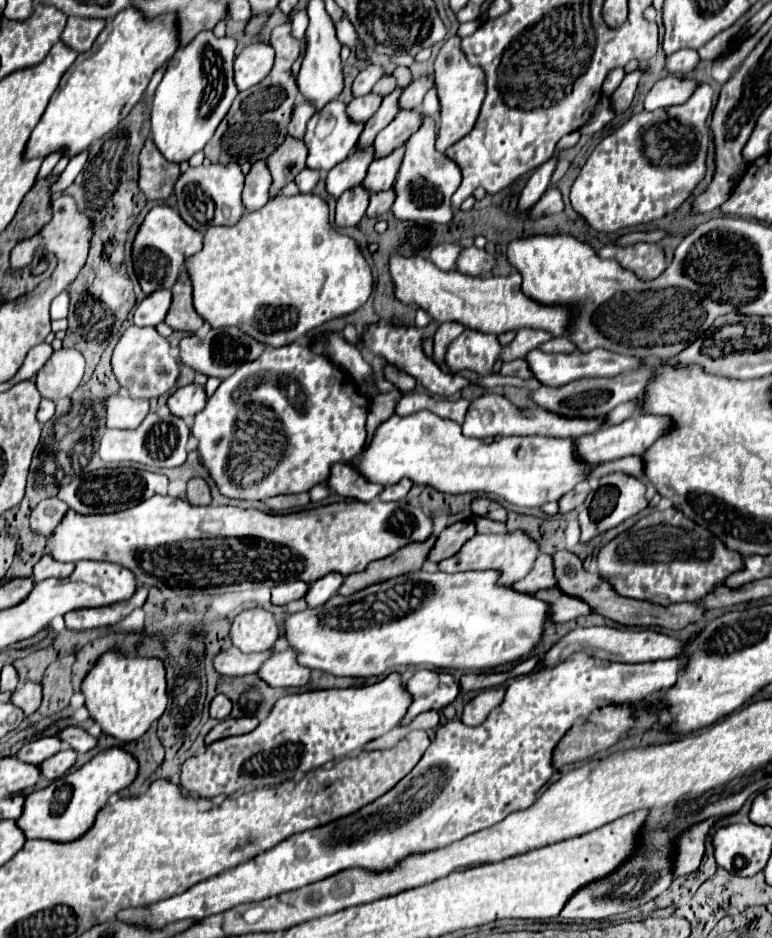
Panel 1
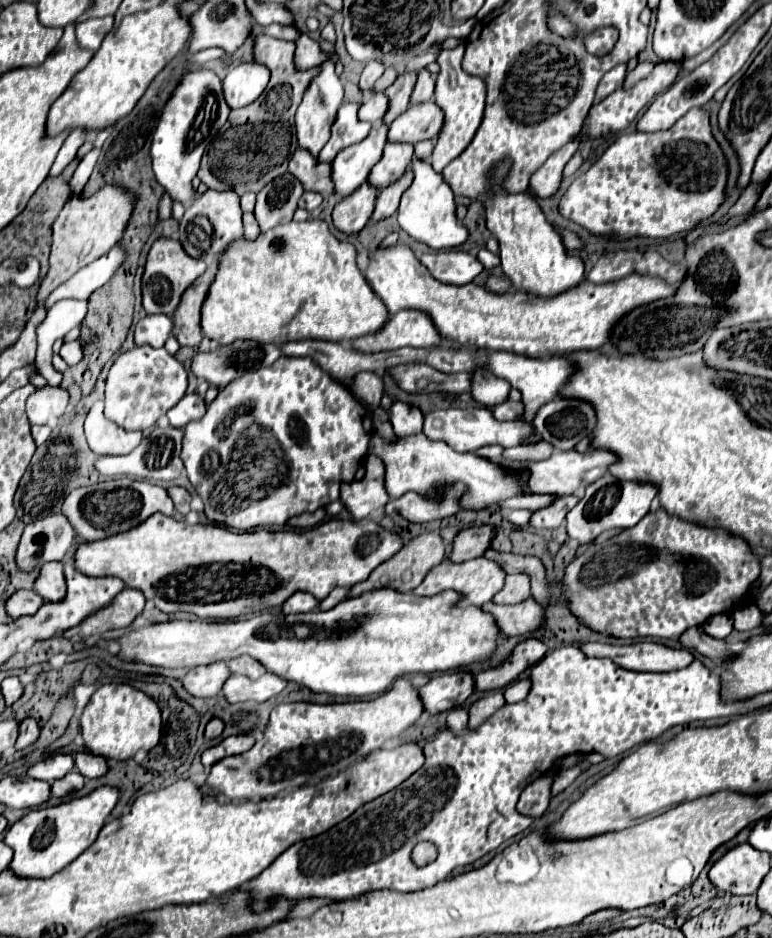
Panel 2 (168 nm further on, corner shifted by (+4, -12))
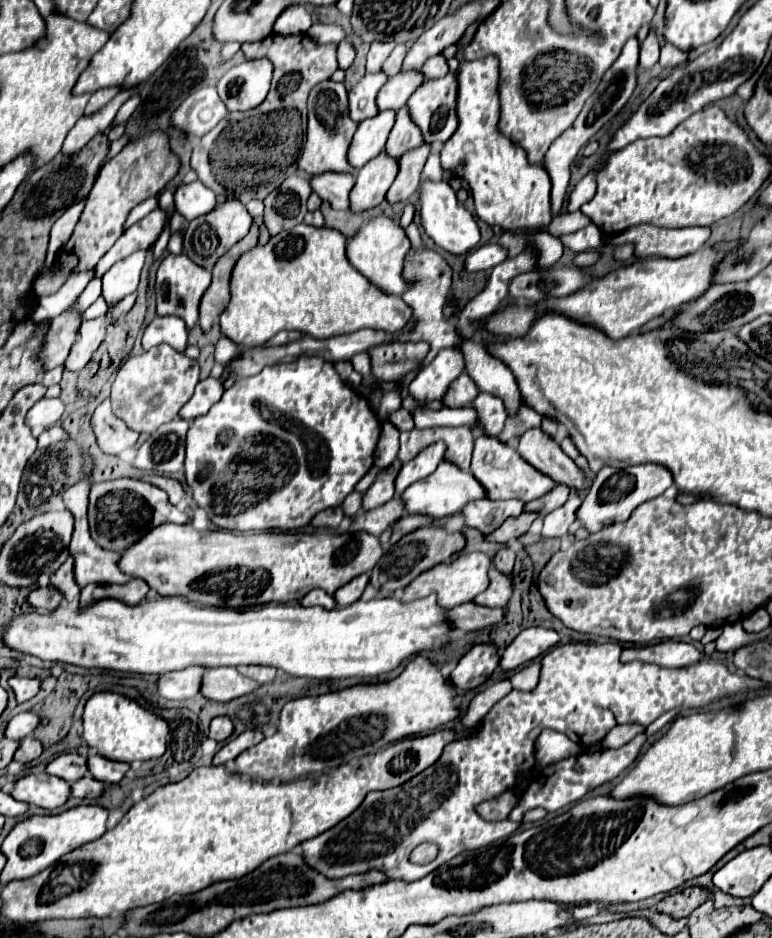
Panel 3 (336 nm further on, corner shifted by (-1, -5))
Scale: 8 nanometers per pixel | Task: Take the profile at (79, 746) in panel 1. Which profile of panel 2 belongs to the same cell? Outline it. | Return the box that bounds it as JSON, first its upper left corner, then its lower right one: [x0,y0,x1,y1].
[73,751,107,777]

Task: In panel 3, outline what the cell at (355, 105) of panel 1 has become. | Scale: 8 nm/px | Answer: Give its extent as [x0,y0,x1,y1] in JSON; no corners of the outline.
[378,70,424,110]

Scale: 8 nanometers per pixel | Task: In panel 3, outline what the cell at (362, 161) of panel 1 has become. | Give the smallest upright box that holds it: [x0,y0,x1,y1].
[348,110,396,170]

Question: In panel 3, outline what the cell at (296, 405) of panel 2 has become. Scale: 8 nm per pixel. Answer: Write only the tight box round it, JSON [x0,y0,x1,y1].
[186,356,382,532]

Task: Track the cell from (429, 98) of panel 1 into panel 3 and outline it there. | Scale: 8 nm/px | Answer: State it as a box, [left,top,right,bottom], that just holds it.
[422,153,443,181]

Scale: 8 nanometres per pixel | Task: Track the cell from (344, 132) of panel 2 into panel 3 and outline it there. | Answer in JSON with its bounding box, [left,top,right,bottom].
[348,70,388,122]

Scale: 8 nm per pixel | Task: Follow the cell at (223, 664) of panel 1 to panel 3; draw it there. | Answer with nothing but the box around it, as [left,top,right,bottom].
[156,666,202,700]

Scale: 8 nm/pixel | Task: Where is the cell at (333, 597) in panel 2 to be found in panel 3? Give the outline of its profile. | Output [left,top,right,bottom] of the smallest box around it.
[334,574,370,608]

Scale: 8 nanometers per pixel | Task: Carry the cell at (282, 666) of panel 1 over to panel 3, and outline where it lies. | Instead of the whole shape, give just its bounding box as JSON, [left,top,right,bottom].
[200,668,258,702]

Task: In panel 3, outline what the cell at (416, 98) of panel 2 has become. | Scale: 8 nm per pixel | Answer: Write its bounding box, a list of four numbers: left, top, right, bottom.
[422,54,448,78]

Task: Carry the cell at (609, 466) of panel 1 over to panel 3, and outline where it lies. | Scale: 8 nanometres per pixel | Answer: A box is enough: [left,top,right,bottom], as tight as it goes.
[402,462,486,518]

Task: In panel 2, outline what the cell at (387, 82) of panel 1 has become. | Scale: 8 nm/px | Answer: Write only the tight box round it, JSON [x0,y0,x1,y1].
[373,67,397,93]

